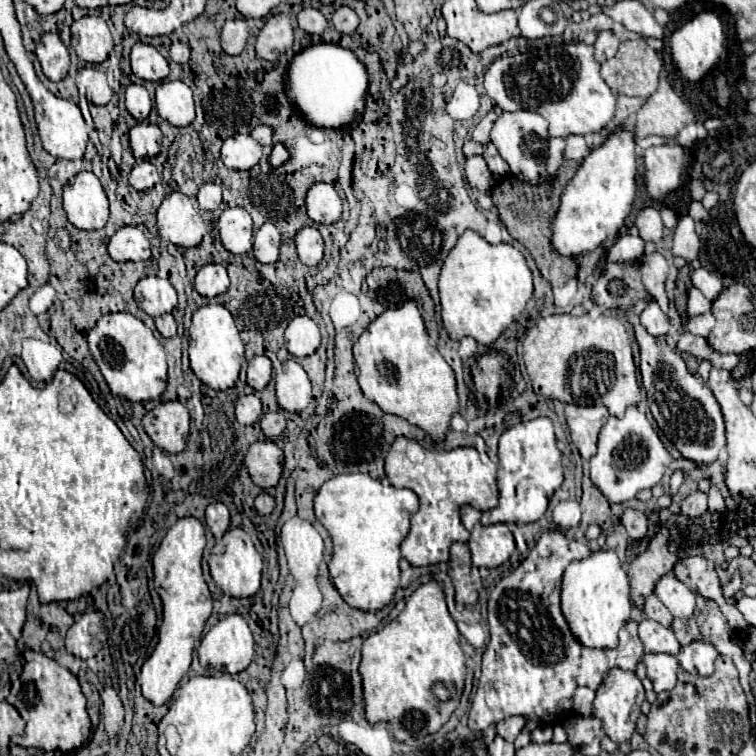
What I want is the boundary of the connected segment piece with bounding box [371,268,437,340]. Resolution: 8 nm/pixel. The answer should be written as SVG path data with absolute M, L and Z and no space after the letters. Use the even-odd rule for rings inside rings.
M375 268L371 272L371 278L373 282L377 284L375 288L375 298L377 302L381 302L385 308L395 308L399 306L401 302L405 300L415 300L417 302L417 308L425 320L425 326L427 326L427 332L429 332L429 338L431 340L437 340L437 322L435 322L435 306L433 306L433 300L429 296L429 290L425 288L423 280L421 280L421 274L417 272L407 272L407 270L393 270L393 268Z

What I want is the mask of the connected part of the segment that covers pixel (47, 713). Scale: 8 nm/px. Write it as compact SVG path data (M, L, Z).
M25 650L23 652L25 664L20 675L21 692L17 694L15 708L27 722L25 732L21 736L13 736L13 744L19 746L33 746L41 750L61 750L71 752L81 748L91 736L91 720L85 708L85 696L81 694L81 686L77 678L55 660Z

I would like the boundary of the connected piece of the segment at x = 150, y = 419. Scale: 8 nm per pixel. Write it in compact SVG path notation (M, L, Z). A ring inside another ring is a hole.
M179 400L161 402L143 416L143 428L159 448L171 454L183 452L189 434L189 412Z

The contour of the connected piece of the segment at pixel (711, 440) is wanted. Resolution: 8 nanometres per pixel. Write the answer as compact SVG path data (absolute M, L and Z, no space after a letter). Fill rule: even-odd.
M633 324L633 330L641 352L639 370L653 418L685 458L705 468L719 458L719 450L725 446L725 424L713 392L699 374L687 370L683 358L669 348L665 338L651 336L641 324Z

